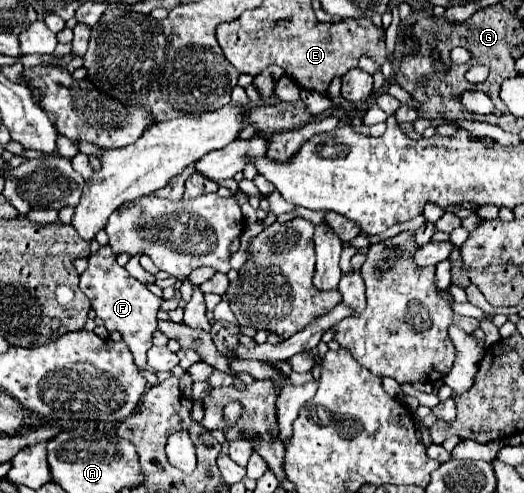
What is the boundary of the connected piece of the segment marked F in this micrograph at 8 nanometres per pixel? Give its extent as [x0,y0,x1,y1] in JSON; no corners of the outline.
[80,246,158,373]

